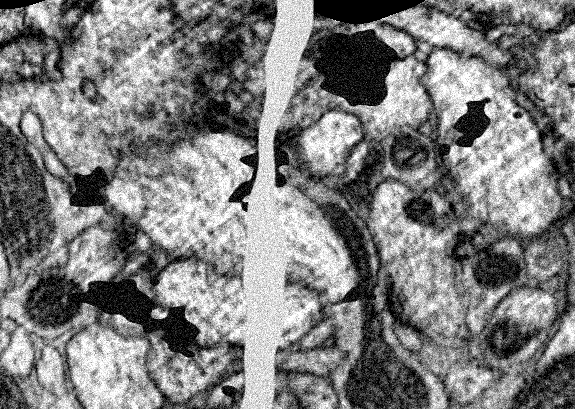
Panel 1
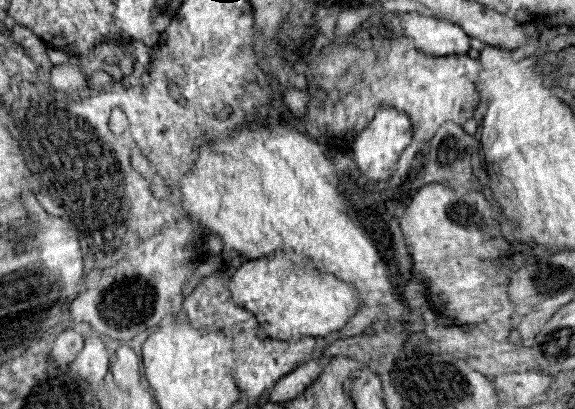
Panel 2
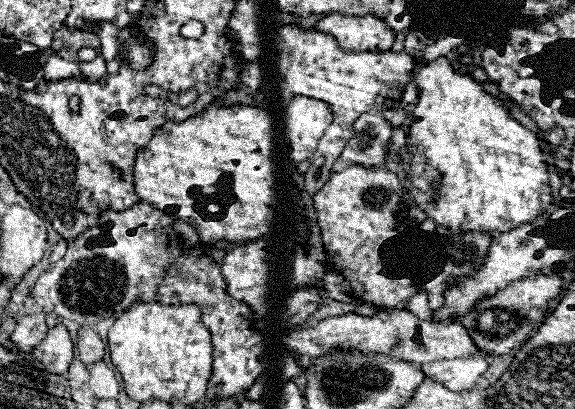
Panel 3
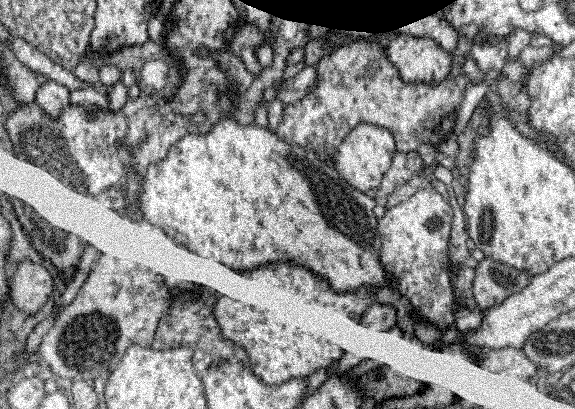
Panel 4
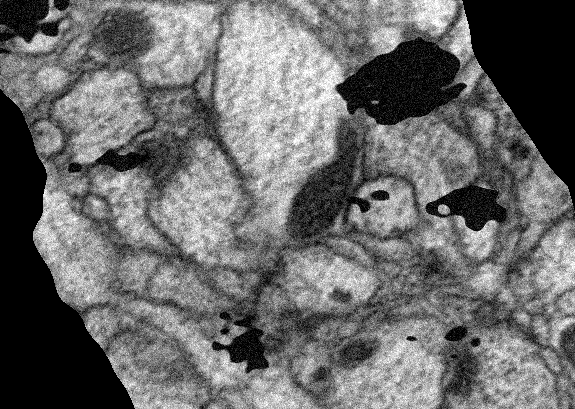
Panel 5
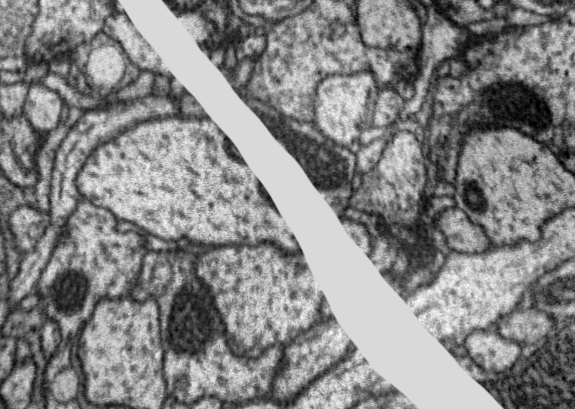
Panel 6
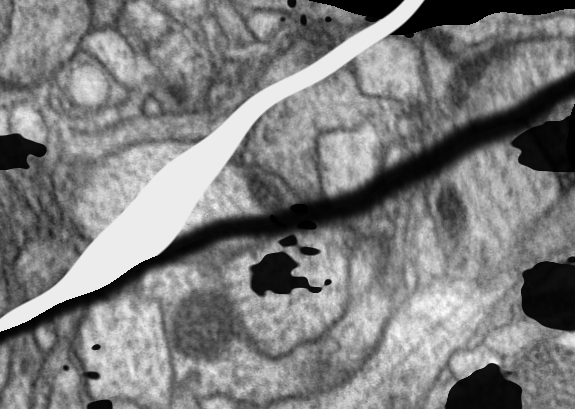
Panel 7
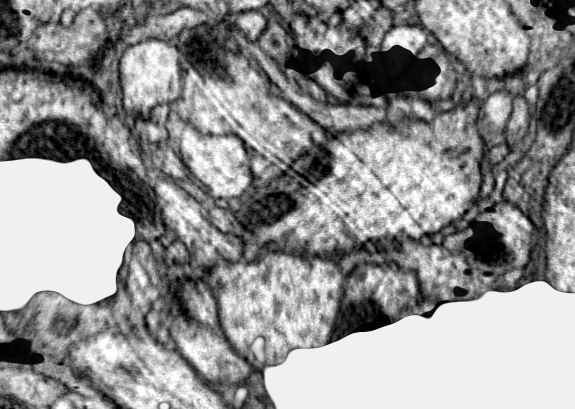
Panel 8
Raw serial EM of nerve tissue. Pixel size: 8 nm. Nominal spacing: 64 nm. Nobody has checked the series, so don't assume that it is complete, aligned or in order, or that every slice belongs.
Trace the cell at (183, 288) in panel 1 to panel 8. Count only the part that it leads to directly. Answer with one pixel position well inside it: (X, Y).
(281, 314)

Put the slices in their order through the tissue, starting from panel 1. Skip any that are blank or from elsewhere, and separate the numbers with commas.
1, 2, 3, 4, 5, 6, 7, 8

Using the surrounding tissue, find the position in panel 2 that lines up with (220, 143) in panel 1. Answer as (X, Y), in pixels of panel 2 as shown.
(291, 146)

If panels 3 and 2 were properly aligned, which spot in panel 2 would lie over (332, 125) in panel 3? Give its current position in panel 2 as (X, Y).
(414, 138)

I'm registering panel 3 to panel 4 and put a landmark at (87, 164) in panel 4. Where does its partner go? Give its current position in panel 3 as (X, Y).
(69, 142)

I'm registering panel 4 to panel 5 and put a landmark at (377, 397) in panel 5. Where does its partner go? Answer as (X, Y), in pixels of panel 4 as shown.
(537, 232)

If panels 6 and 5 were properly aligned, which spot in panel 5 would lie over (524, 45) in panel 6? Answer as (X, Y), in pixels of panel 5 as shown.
(517, 344)

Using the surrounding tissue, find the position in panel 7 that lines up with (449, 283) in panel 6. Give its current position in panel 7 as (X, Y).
(424, 310)

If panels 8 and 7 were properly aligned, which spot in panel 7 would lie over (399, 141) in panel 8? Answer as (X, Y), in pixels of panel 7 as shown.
(141, 150)

